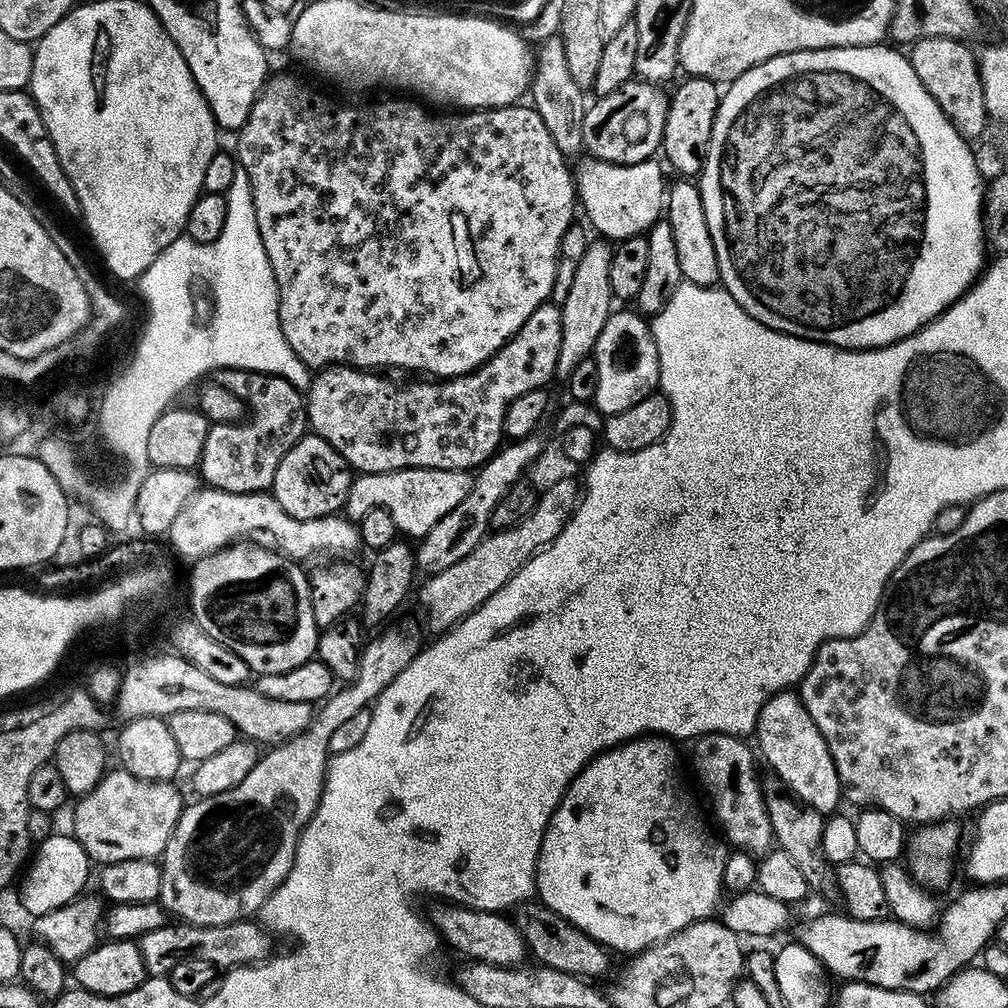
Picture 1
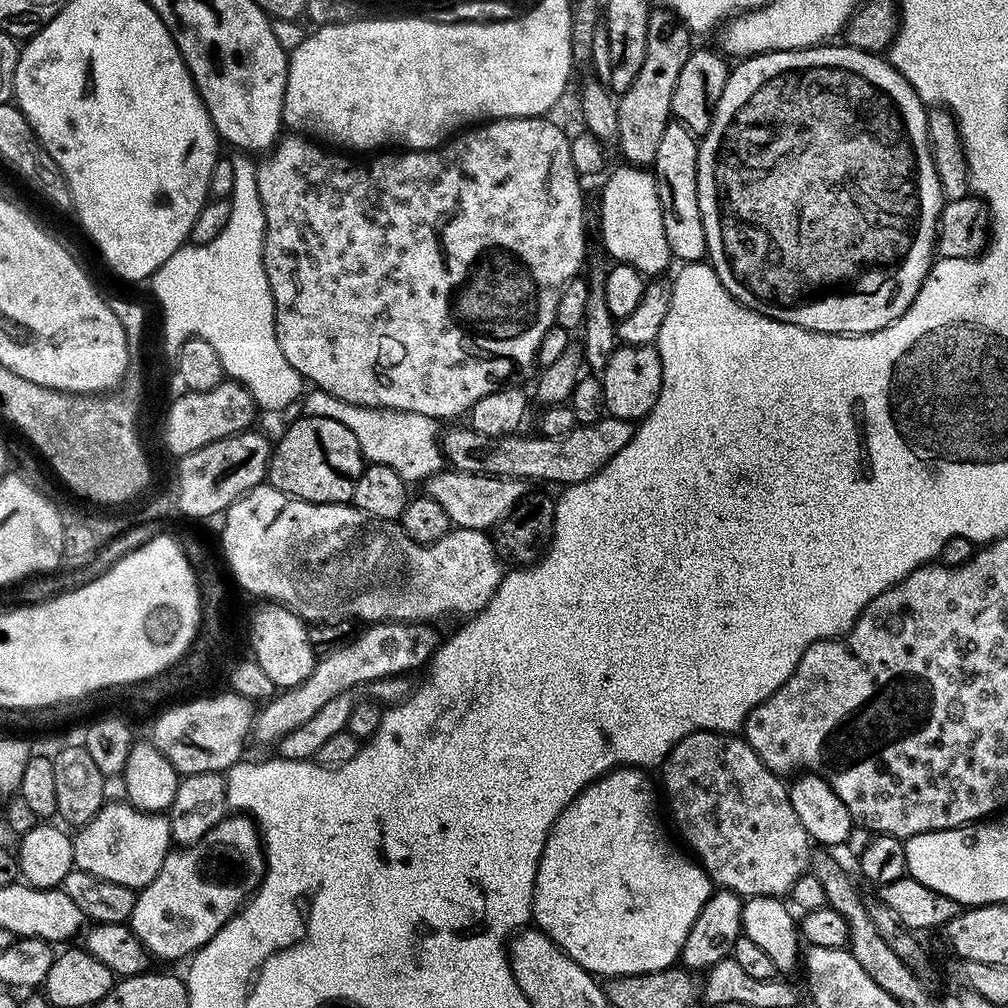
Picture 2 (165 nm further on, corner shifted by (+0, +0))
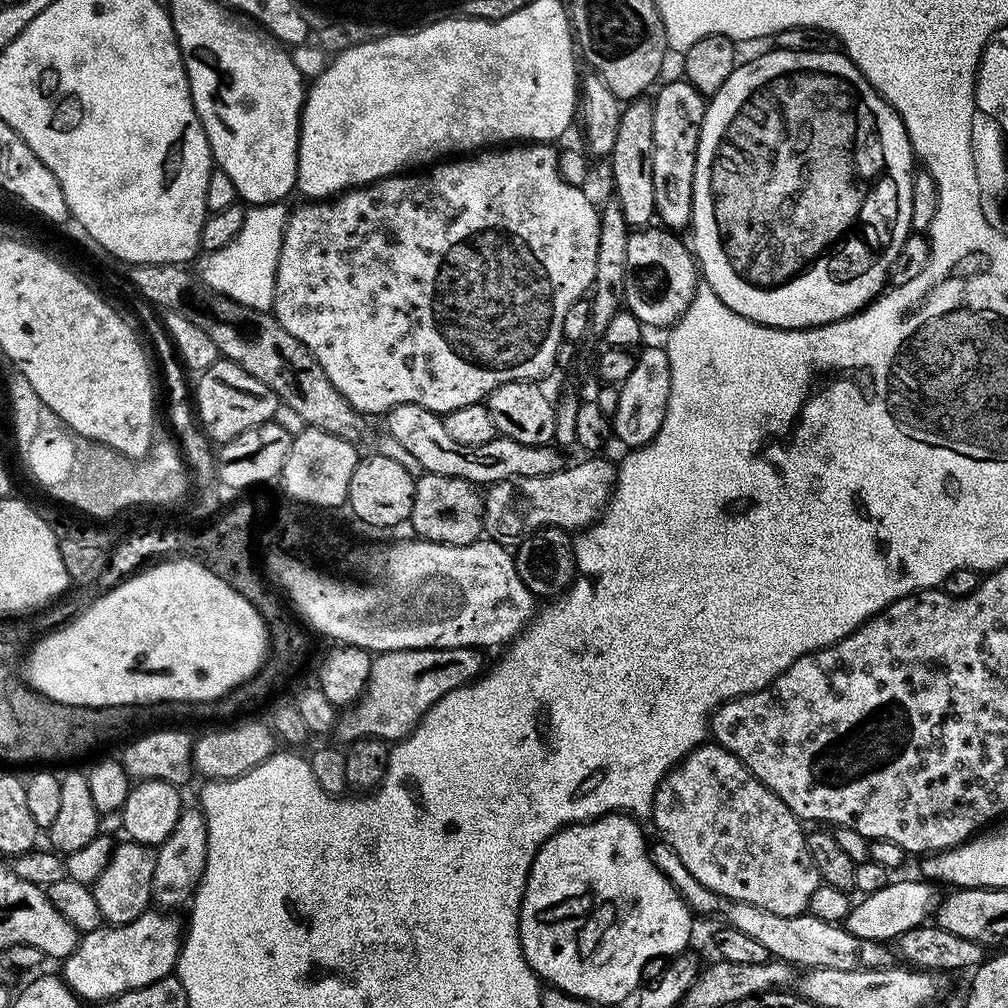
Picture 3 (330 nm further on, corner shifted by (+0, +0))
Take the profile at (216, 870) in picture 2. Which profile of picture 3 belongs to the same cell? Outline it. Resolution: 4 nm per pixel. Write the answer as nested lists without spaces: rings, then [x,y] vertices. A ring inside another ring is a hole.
[[[149,910],[143,912],[138,918],[134,918],[134,922],[129,924],[118,924],[115,926],[101,926],[83,933],[80,937],[80,942],[77,944],[76,949],[73,950],[62,962],[62,978],[68,984],[68,989],[71,992],[76,993],[80,997],[81,1001],[88,1002],[88,1000],[97,1000],[97,1002],[103,1002],[111,1000],[113,996],[121,996],[123,992],[129,992],[135,988],[141,988],[142,986],[150,986],[150,982],[158,982],[162,978],[173,975],[176,971],[176,959],[180,957],[180,946],[182,943],[182,924],[175,920],[175,915],[169,914],[164,910]]]

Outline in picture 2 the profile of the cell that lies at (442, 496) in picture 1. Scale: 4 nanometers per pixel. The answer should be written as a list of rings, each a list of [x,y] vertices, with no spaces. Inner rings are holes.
[[[443,470],[426,481],[426,494],[446,510],[449,521],[458,528],[491,530],[499,520],[505,520],[526,495],[523,480],[503,476],[484,476],[481,472]]]

